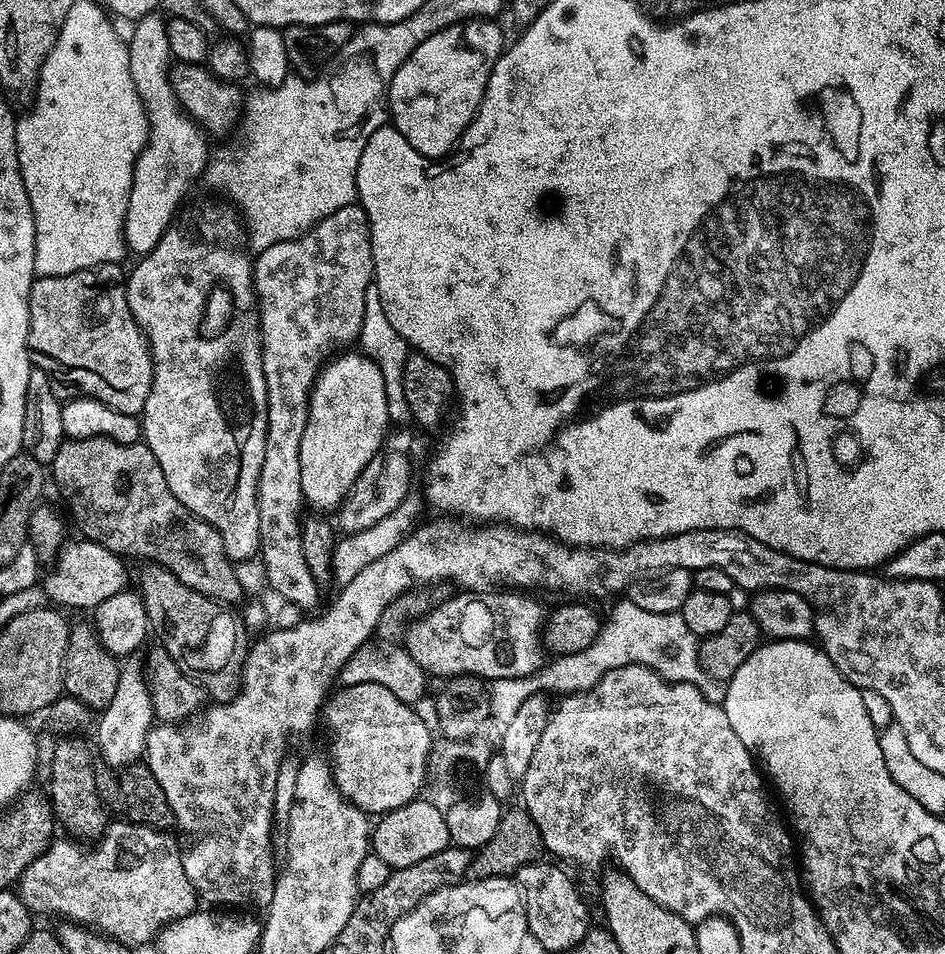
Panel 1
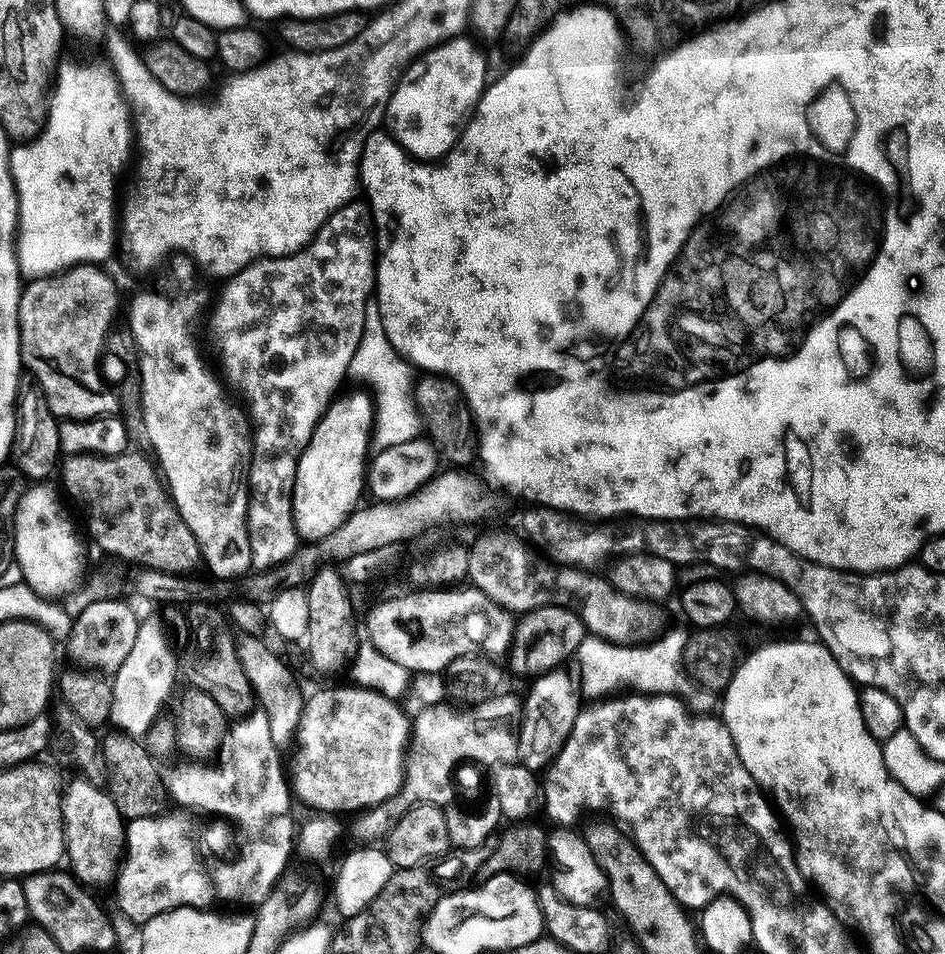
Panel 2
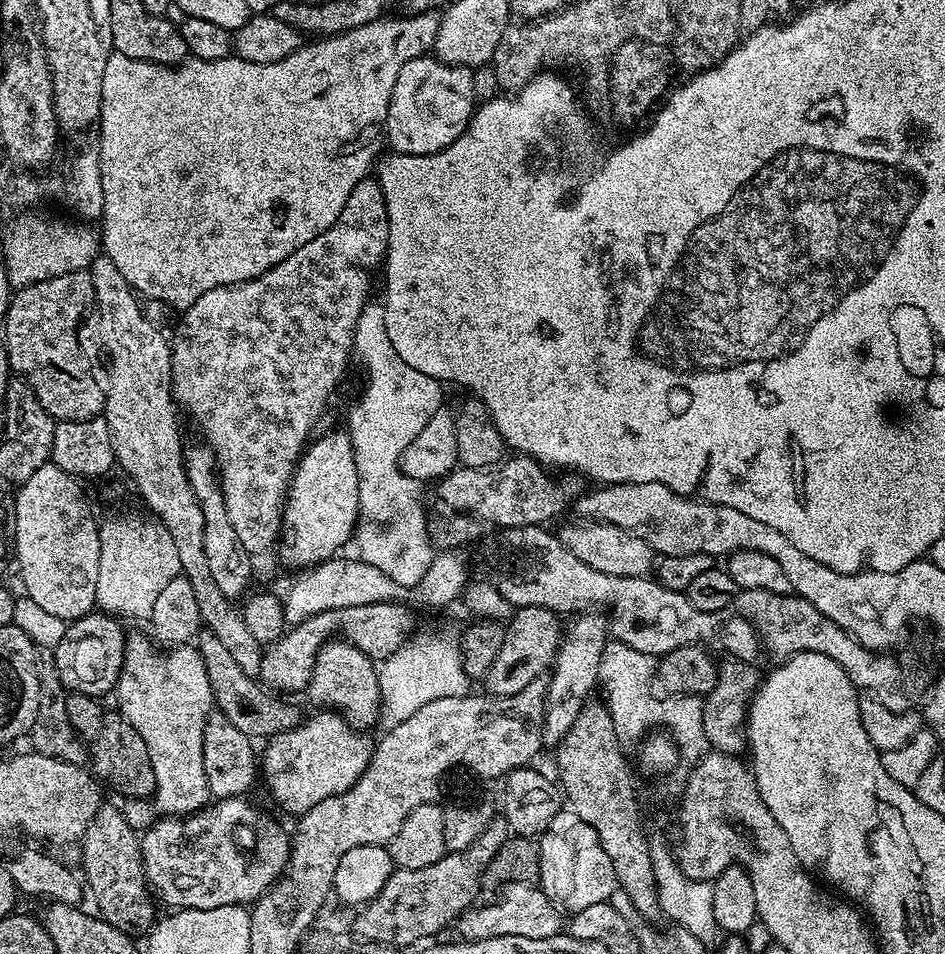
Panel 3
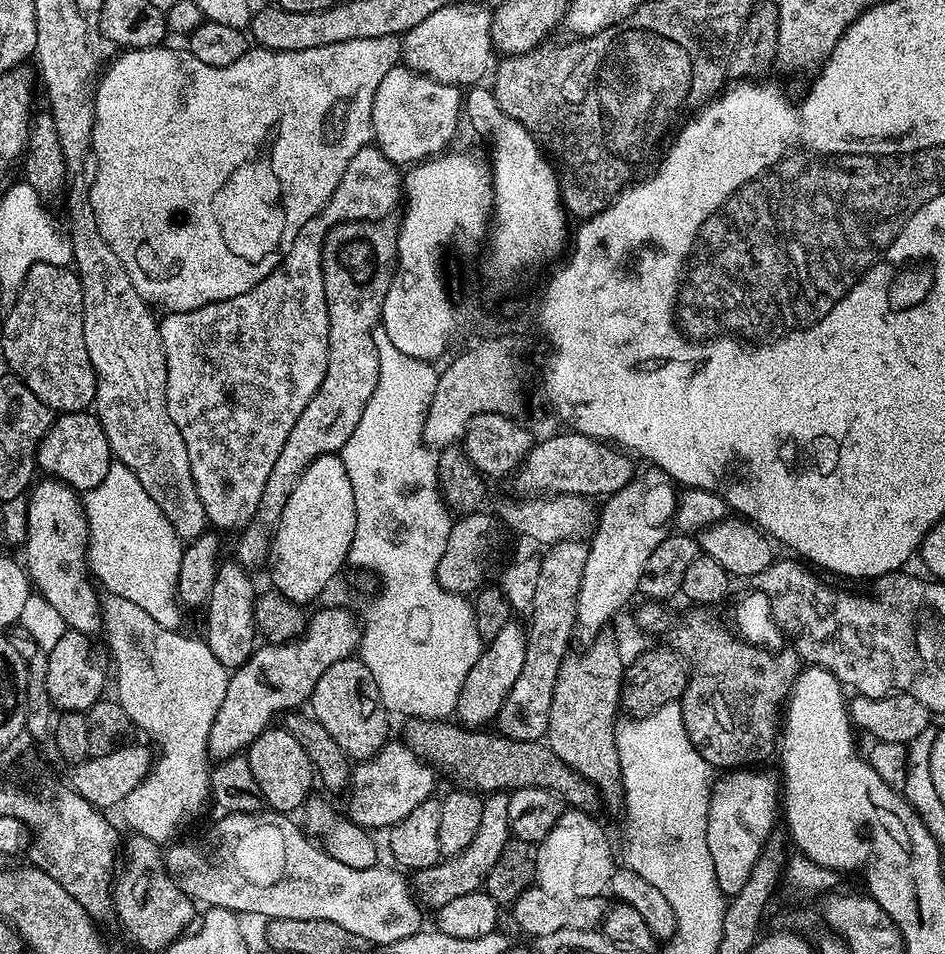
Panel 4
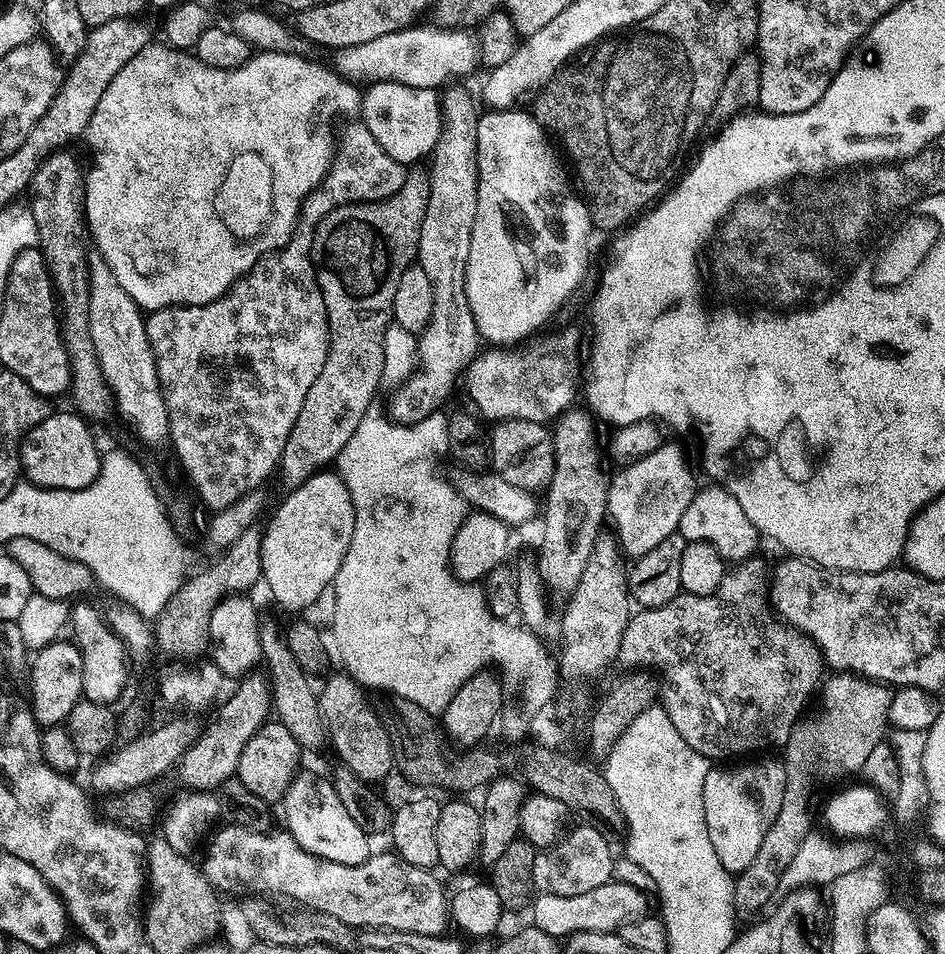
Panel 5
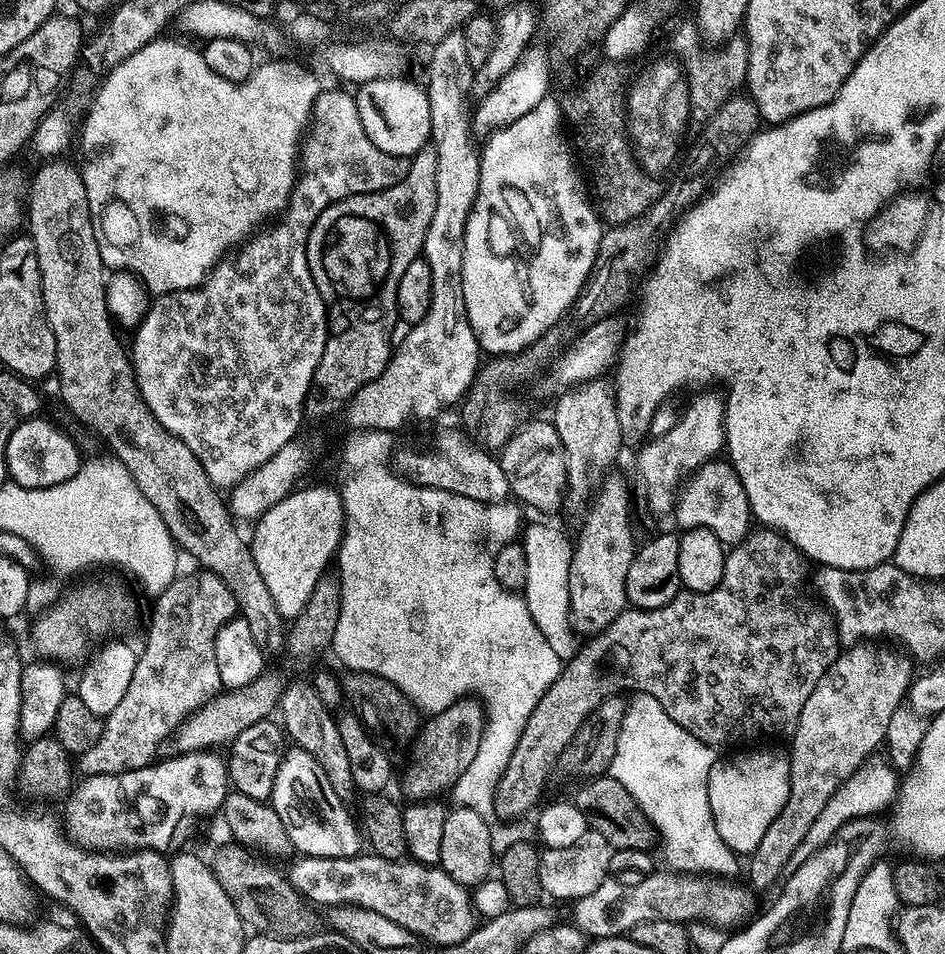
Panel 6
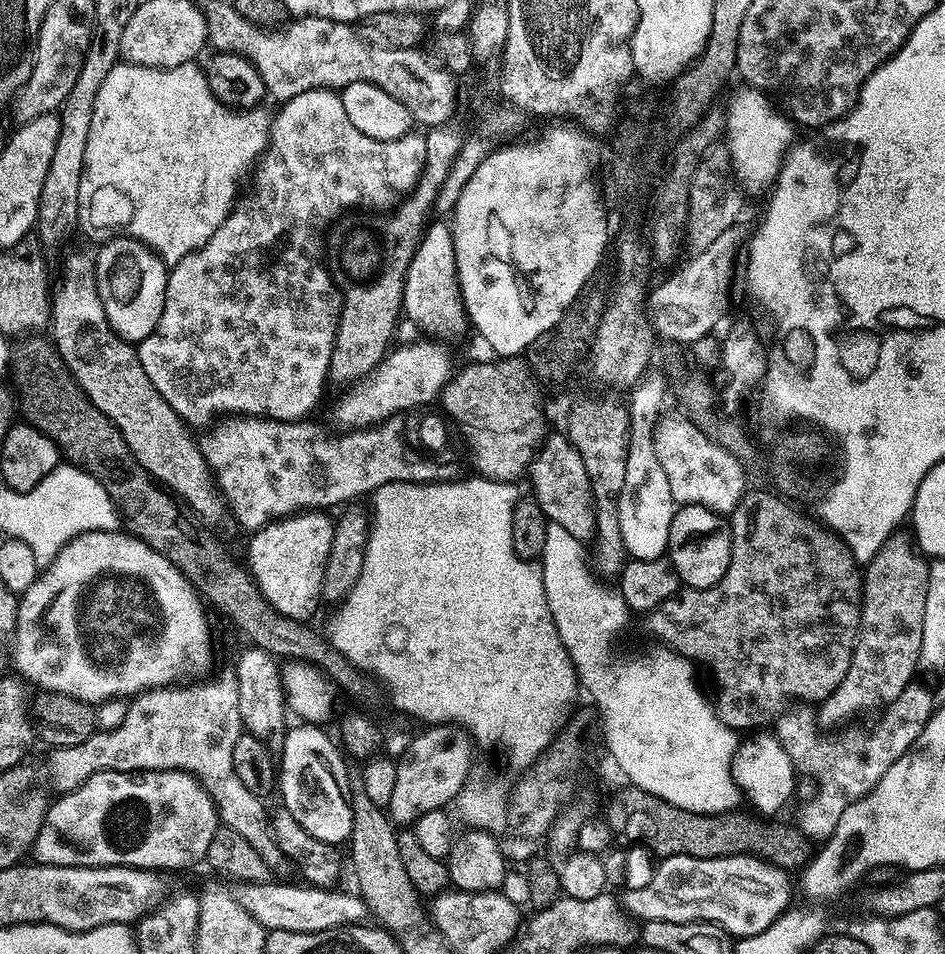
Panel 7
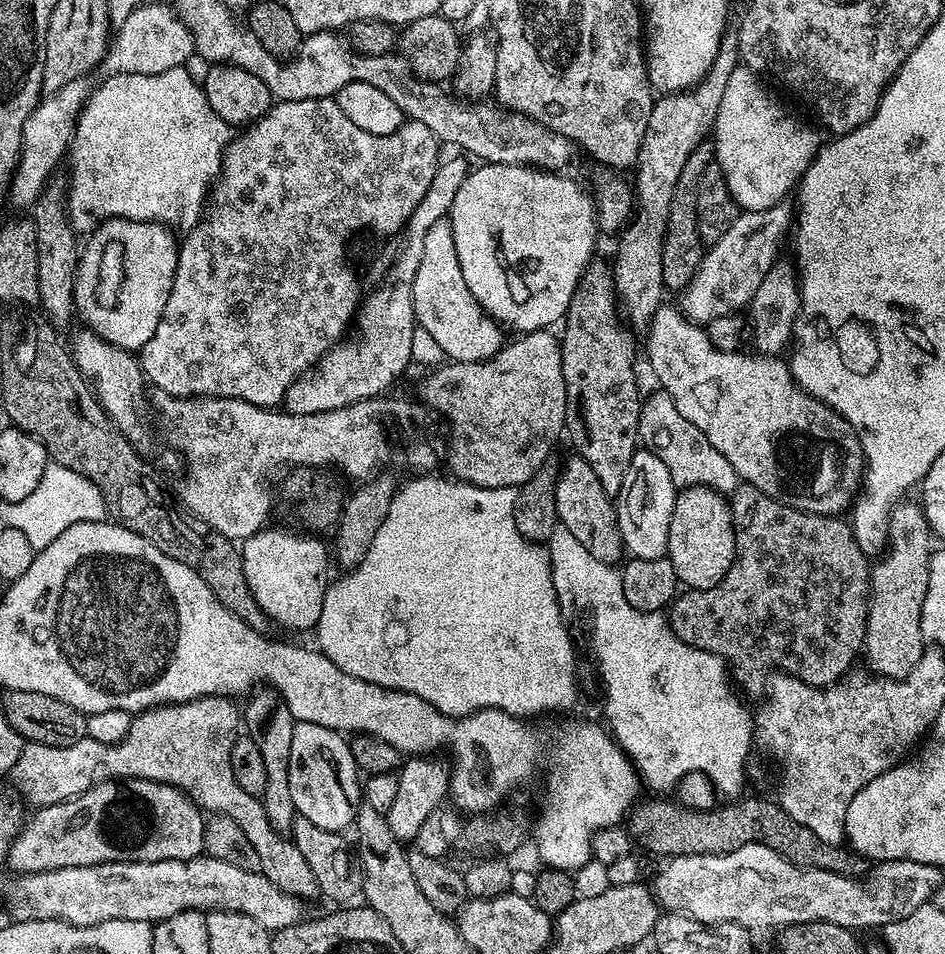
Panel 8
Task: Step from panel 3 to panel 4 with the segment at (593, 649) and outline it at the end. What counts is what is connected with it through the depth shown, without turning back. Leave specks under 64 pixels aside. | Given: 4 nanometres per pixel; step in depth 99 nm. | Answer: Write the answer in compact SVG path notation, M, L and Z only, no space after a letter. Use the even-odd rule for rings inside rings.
M648 470L645 476L637 475L622 490L618 490L612 496L603 501L598 512L598 523L594 535L590 540L588 557L585 562L585 572L582 574L581 590L577 598L576 627L580 632L584 631L588 638L595 637L612 619L616 611L633 595L637 595L642 570L646 566L646 558L654 554L658 545L670 535L671 525L676 519L676 505L678 503L678 488L671 476L659 470Z

